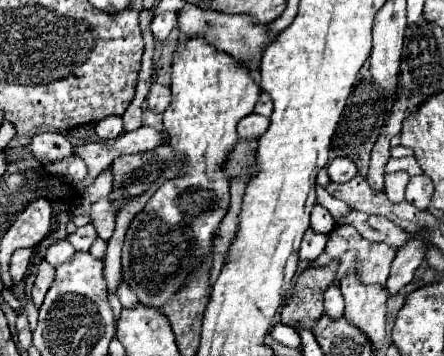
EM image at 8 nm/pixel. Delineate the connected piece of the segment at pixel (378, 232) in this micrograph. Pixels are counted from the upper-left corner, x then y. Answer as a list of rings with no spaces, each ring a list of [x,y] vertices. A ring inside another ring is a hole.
[[[352,210],[346,218],[336,220],[338,226],[350,224],[354,226],[366,240],[370,242],[386,242],[388,246],[400,248],[408,242],[410,234],[404,232],[400,226],[396,226],[392,220],[384,218],[384,216],[372,216],[372,214],[362,214]]]

